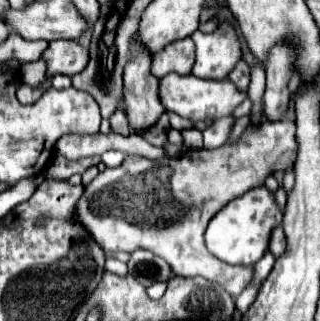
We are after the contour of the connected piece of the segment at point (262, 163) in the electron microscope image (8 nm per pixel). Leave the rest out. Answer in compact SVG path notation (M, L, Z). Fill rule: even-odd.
M295 97L291 99L291 105L289 105L285 119L273 123L267 117L263 117L261 131L253 131L249 127L243 133L243 137L233 145L227 143L227 145L221 145L217 149L193 149L193 151L185 151L179 157L163 157L159 161L151 161L145 157L125 157L125 161L119 167L105 169L89 185L85 185L85 191L75 205L73 221L83 225L85 229L89 229L91 237L97 241L97 245L105 253L107 251L133 253L137 249L145 249L145 251L155 253L157 257L165 257L165 261L171 267L171 275L177 275L177 277L201 275L213 283L219 283L229 295L237 297L241 293L241 289L249 283L253 269L251 267L233 267L233 265L219 261L215 255L211 255L207 251L205 241L203 241L203 233L207 229L207 223L215 217L215 213L221 211L231 199L241 197L249 189L261 187L267 175L271 175L275 171L287 171L293 167L295 155L297 155L293 101L295 101ZM159 167L169 167L173 171L169 177L169 191L171 191L171 199L175 201L175 205L179 209L179 213L175 213L173 217L167 217L167 215L163 217L161 207L155 207L155 171L159 171Z

